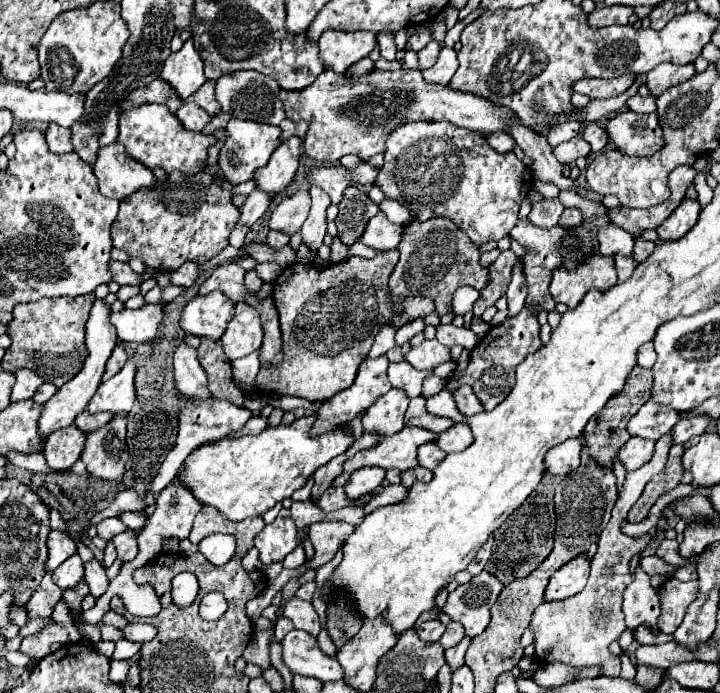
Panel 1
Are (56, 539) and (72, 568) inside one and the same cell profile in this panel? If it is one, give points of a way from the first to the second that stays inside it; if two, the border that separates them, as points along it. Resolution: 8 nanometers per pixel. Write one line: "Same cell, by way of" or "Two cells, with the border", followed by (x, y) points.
Two cells, with the border (51, 573), (60, 564), (62, 564), (64, 560), (67, 560), (68, 558), (70, 558), (70, 556), (73, 556), (77, 553)

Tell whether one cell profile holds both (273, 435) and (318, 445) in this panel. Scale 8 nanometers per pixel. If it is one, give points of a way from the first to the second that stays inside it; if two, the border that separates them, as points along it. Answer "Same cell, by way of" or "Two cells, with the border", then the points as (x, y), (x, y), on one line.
Same cell, by way of (296, 438)

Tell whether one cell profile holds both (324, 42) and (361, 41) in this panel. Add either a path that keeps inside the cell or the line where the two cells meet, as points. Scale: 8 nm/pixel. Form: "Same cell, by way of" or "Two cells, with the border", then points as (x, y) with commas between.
Same cell, by way of (342, 47)

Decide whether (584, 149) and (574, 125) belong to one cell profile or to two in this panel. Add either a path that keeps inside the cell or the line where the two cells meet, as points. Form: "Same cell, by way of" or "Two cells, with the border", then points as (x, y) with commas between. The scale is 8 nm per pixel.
Two cells, with the border (553, 149), (556, 148), (558, 144), (562, 144), (562, 142), (568, 142), (568, 140), (572, 140), (572, 138), (576, 138), (576, 136), (581, 134)

